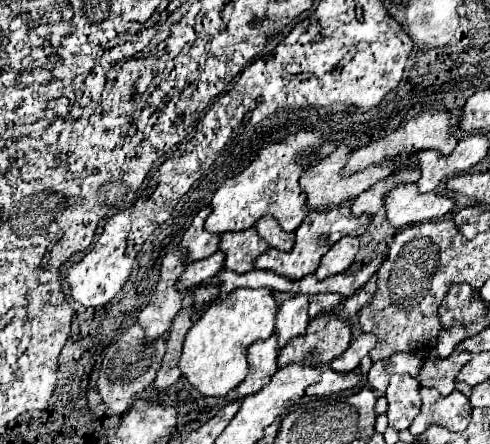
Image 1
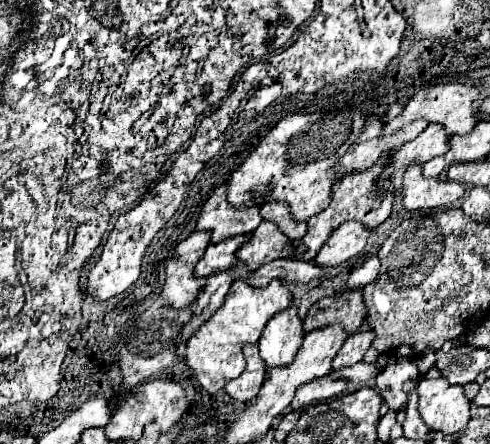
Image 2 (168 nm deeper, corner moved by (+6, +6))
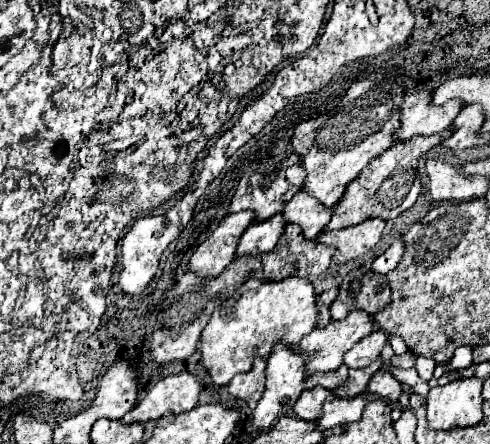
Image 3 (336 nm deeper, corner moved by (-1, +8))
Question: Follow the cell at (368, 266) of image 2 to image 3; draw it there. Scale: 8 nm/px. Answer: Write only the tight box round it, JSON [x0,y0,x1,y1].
[372,238,404,274]

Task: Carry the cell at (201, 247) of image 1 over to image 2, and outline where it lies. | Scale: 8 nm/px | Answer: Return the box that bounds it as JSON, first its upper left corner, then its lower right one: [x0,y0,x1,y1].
[195,186,263,244]

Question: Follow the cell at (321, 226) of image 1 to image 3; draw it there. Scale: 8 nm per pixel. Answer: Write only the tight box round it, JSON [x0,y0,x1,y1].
[328,128,452,230]

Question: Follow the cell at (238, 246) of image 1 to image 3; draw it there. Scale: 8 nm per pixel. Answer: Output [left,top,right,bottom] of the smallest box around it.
[260,224,332,282]

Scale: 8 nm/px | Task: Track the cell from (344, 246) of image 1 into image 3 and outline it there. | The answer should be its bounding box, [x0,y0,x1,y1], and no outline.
[326,218,386,262]

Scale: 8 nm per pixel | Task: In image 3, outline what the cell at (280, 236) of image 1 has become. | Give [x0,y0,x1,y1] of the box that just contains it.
[284,192,332,238]

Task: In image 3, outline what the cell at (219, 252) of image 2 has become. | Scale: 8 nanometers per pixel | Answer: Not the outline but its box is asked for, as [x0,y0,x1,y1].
[238,214,286,256]

